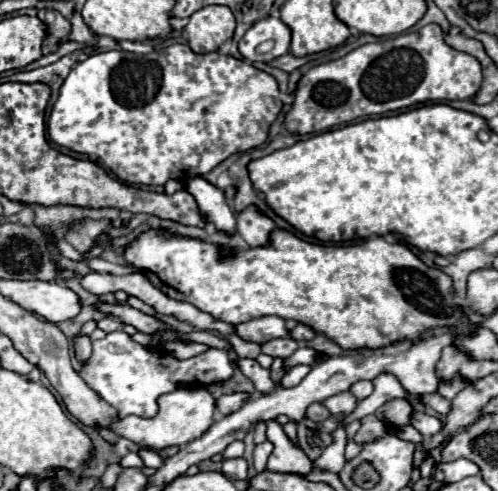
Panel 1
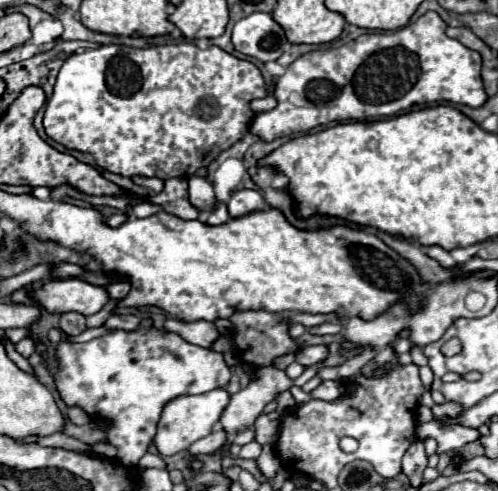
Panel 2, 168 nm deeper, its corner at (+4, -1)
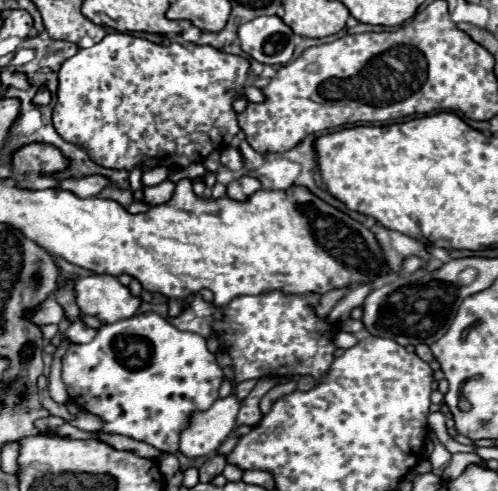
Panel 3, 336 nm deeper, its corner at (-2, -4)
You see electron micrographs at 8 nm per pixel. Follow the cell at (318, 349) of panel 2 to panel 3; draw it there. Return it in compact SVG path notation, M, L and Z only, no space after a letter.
M336 332L336 334L334 334L334 338L332 338L332 342L334 342L334 346L336 346L336 348L346 350L346 348L352 348L358 340L356 340L356 336L354 336L354 334L348 334L348 332Z

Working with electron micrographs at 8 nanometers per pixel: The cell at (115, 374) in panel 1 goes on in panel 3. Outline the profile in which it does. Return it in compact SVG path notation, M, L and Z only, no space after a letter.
M154 312L136 314L116 324L106 324L98 330L92 342L70 344L62 358L62 382L66 384L70 400L80 410L102 418L104 432L142 440L166 454L178 450L178 436L186 428L190 414L194 410L206 410L218 400L222 378L224 372L200 334L182 332Z

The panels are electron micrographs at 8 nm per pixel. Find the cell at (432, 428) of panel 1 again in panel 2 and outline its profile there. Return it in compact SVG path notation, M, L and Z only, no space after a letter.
M434 419L430 423L420 423L418 429L416 429L416 435L420 439L434 437L438 441L438 445L440 445L438 453L460 449L466 443L472 443L472 441L482 437L482 433L478 429L464 427L460 423L440 423L438 419Z

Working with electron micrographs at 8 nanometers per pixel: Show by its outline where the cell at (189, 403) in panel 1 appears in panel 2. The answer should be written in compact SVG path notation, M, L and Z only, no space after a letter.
M214 389L208 393L200 393L200 395L184 395L184 397L172 399L162 411L162 417L158 423L158 433L154 437L154 445L160 451L160 455L166 457L166 455L180 453L180 451L188 449L194 441L210 435L228 403L230 403L230 393L224 389Z

